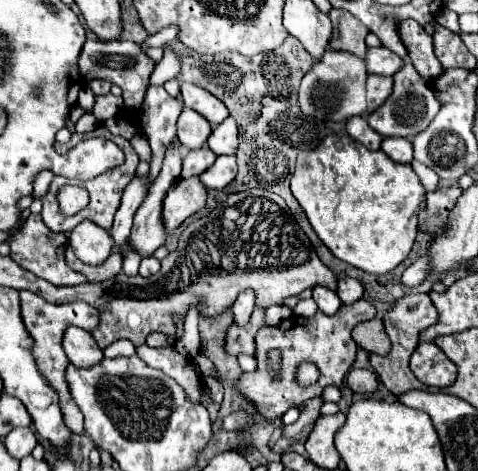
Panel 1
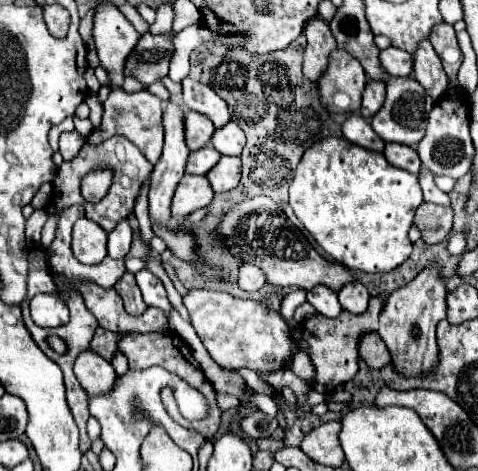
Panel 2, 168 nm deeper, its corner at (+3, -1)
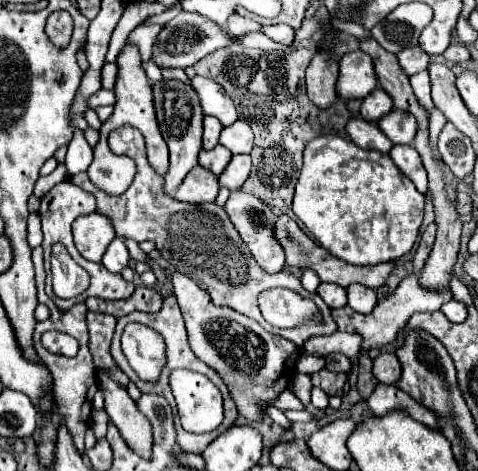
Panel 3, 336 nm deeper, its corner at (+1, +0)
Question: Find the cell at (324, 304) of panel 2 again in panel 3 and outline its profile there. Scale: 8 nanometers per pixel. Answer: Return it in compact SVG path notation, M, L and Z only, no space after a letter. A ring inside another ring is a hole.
M319 284L317 292L329 308L341 308L347 304L347 292L337 284Z

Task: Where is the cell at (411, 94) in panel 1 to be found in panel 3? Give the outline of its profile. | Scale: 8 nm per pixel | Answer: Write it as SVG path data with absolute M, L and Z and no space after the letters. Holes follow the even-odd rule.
M391 110L387 116L383 116L377 126L381 132L393 142L393 144L411 144L417 134L417 120L411 112L403 110Z

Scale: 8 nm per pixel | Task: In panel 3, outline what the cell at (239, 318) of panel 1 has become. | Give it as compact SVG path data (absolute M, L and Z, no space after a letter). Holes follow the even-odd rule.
M231 192L227 204L225 204L225 212L229 214L231 222L235 224L239 236L243 238L243 242L247 244L249 252L255 256L255 262L265 270L265 272L279 272L283 270L283 262L285 262L285 256L283 256L283 250L279 246L279 242L275 242L273 238L273 224L275 224L275 214L267 208L267 204L263 204L259 198L251 196L251 194L245 194L245 192Z

